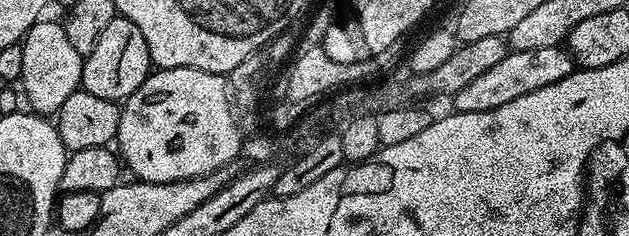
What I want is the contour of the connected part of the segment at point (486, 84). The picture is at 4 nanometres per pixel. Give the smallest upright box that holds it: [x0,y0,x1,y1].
[453,45,575,113]

